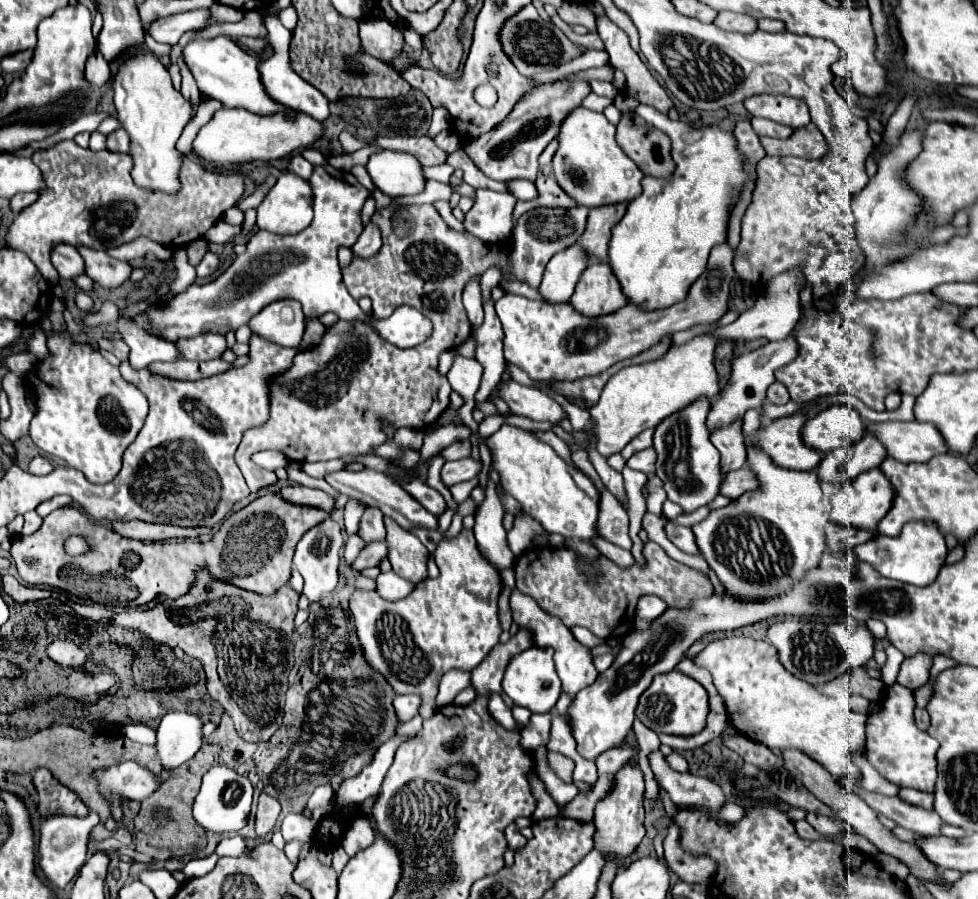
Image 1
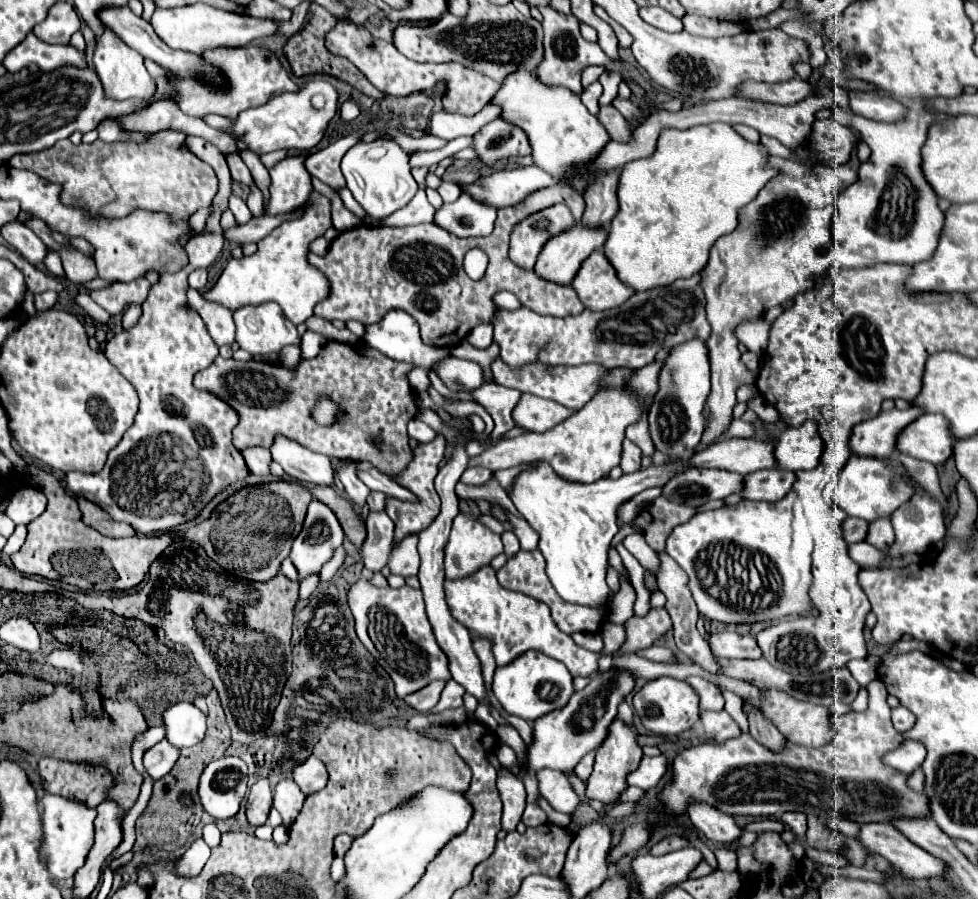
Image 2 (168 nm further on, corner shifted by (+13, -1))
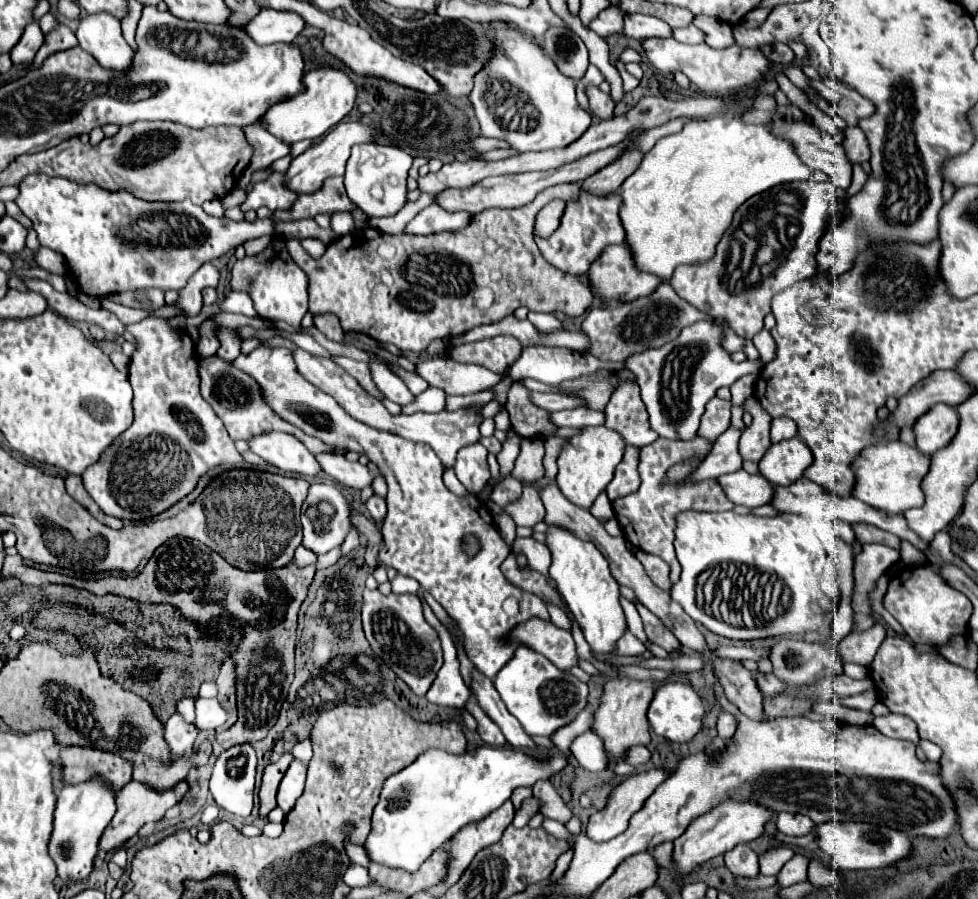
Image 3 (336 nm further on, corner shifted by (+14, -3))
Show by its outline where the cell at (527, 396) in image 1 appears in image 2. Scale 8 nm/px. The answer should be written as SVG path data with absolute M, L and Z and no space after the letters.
M522 394L518 400L518 406L512 410L512 418L518 426L534 432L550 430L552 426L560 424L568 416L572 416L574 410L568 410L560 406L558 402L538 398L534 394Z

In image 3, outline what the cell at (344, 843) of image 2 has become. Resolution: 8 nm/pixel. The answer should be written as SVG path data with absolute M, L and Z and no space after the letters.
M349 842L349 846L347 846L347 854L349 854L349 858L351 858L353 864L361 864L361 866L365 866L365 868L371 864L369 854L365 852L363 846L355 846L355 844Z

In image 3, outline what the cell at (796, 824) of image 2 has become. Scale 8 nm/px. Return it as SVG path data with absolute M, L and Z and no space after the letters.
M779 812L777 814L777 828L787 836L805 836L813 830L813 820L803 814Z

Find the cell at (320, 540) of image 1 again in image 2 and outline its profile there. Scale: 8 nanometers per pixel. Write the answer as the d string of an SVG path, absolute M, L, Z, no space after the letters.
M312 500L304 520L302 532L296 536L290 560L298 570L298 580L318 574L332 558L334 550L342 546L344 532L334 512L318 500Z

